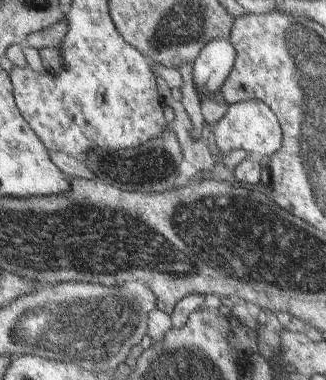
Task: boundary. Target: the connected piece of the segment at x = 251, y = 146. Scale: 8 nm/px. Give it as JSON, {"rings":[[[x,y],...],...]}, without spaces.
{"rings":[[[254,98],[230,104],[220,120],[216,123],[204,122],[204,124],[210,127],[209,133],[222,152],[241,148],[247,155],[271,157],[282,147],[282,130],[279,128],[278,118],[266,104]]]}

